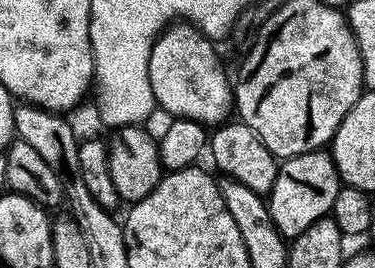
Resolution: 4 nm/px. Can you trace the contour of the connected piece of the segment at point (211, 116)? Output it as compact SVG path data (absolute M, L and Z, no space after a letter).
M187 21L173 22L160 32L152 45L148 66L152 98L159 110L161 107L169 111L169 116L193 119L203 125L220 125L229 118L234 107L234 87L220 64L216 47L213 40Z

